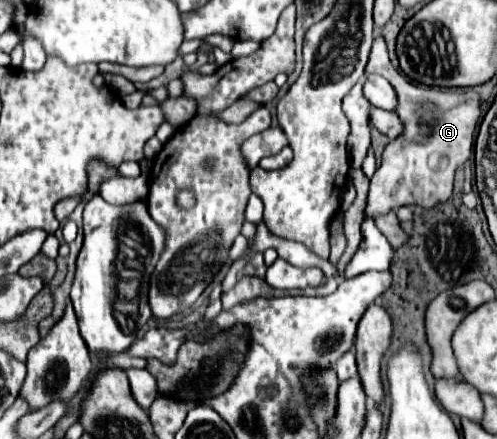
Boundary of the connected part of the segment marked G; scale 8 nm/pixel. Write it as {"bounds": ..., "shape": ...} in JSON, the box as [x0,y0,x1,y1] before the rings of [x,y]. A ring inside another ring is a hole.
{"bounds":[364,36,480,216],"shape":[[[376,36],[370,52],[370,60],[364,76],[380,74],[384,76],[398,94],[398,116],[406,124],[404,136],[392,140],[382,154],[382,164],[370,179],[370,194],[366,216],[386,214],[398,206],[424,206],[432,208],[452,196],[454,172],[462,166],[474,146],[474,128],[480,118],[480,98],[476,92],[446,92],[440,88],[426,88],[412,84],[402,72],[398,72],[388,58],[384,38]]]}

